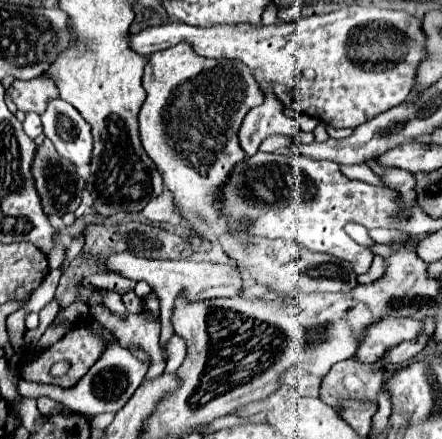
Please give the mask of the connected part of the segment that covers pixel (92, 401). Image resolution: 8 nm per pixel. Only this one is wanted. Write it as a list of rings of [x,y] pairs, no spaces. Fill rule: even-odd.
[[[92,321],[90,325],[96,333],[104,333],[108,335],[108,339],[112,339],[110,343],[110,349],[104,351],[104,355],[96,361],[96,365],[92,365],[92,369],[70,389],[60,389],[60,387],[52,387],[52,385],[36,385],[36,383],[28,383],[24,379],[18,379],[16,383],[16,391],[18,395],[22,397],[42,397],[42,395],[48,395],[60,403],[64,403],[70,411],[76,411],[76,413],[82,413],[82,415],[98,415],[98,413],[116,413],[118,409],[122,409],[126,405],[126,401],[134,395],[134,389],[138,389],[138,383],[142,383],[146,371],[150,369],[152,365],[152,359],[146,359],[146,361],[138,361],[136,357],[130,357],[130,351],[122,349],[118,339],[108,331],[104,329],[98,321]]]

